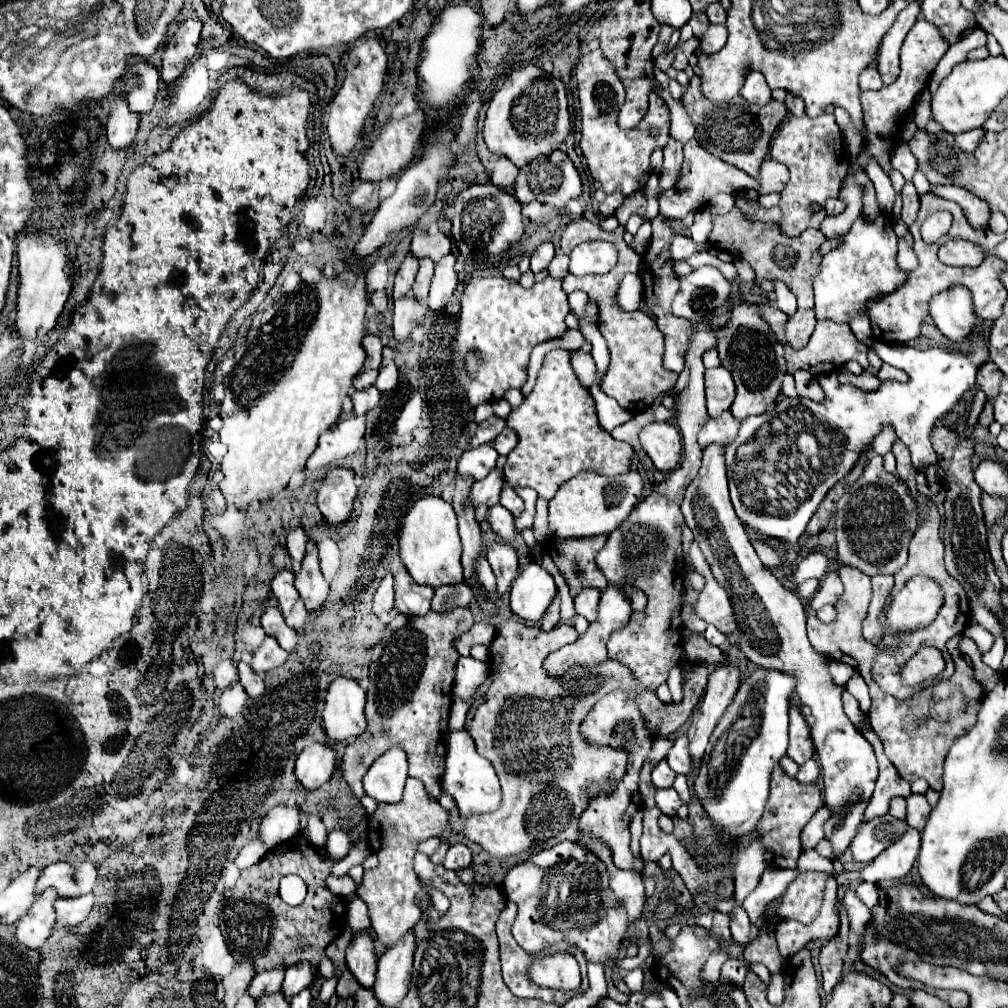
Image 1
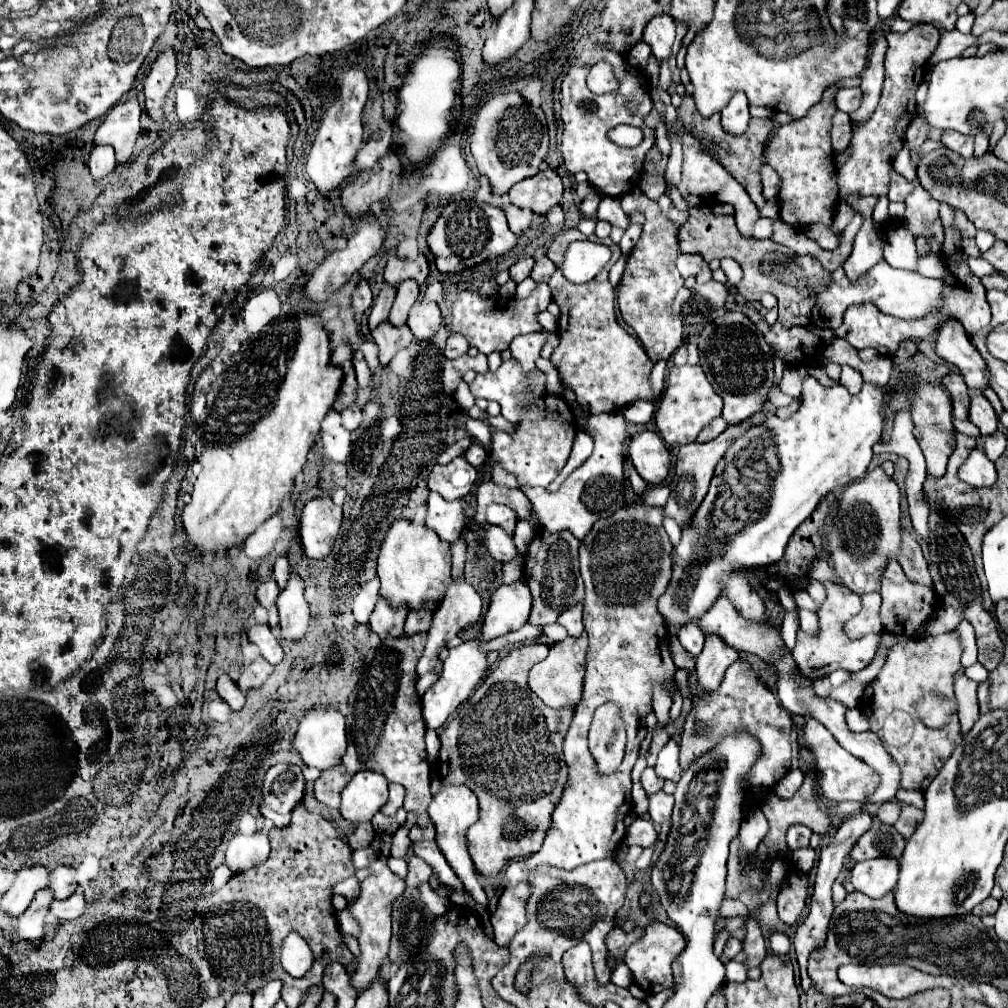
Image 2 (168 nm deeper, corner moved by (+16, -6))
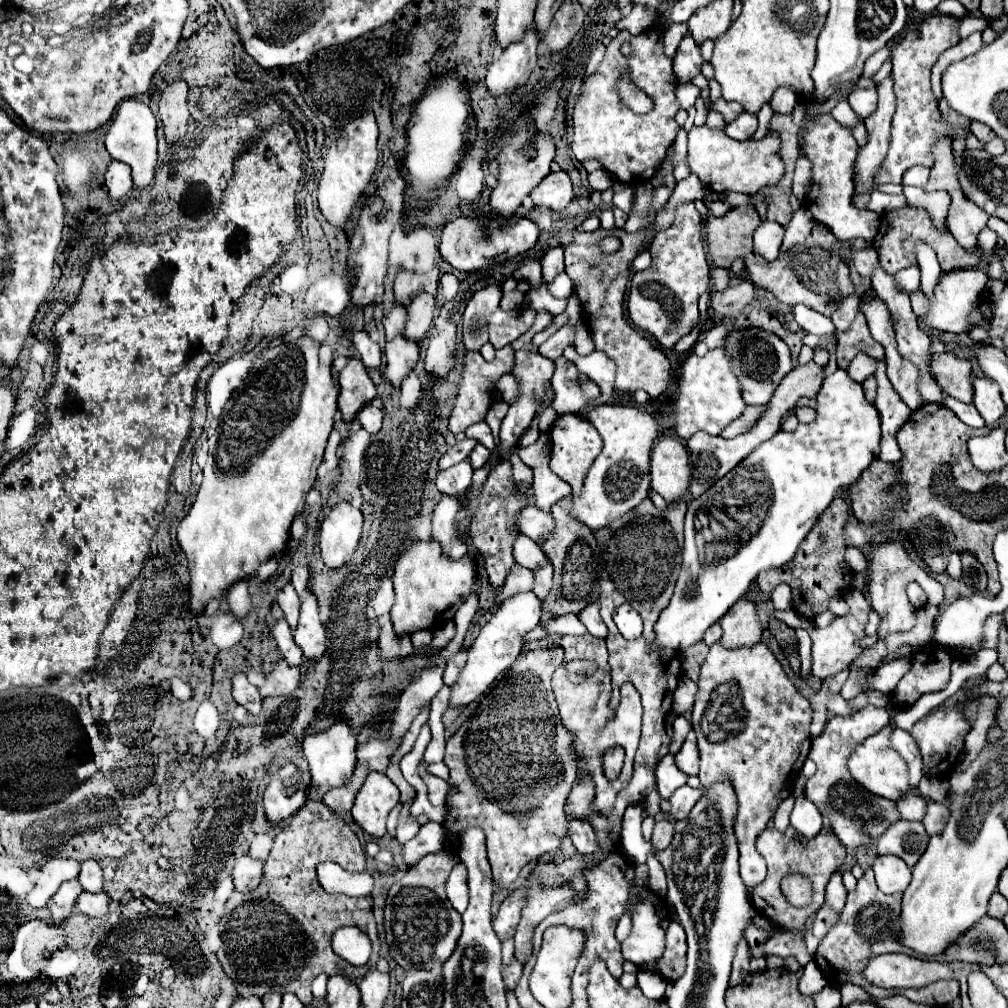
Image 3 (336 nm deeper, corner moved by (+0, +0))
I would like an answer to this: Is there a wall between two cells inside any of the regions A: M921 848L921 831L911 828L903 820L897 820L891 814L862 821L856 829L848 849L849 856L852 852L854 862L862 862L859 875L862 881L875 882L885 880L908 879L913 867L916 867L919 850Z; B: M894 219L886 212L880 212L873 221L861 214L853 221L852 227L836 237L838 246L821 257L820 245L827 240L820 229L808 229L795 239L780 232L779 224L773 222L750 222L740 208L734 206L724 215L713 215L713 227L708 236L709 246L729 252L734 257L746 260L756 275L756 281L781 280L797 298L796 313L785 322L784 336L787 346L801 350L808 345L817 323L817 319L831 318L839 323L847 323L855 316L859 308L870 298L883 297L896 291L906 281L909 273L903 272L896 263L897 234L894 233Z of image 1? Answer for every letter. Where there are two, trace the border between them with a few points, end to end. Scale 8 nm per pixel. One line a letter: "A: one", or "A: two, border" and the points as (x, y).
A: two, border (906, 824), (904, 831), (893, 842), (872, 861), (862, 865)
B: two, border (821, 257), (816, 273), (810, 281), (814, 294), (815, 316), (817, 318)

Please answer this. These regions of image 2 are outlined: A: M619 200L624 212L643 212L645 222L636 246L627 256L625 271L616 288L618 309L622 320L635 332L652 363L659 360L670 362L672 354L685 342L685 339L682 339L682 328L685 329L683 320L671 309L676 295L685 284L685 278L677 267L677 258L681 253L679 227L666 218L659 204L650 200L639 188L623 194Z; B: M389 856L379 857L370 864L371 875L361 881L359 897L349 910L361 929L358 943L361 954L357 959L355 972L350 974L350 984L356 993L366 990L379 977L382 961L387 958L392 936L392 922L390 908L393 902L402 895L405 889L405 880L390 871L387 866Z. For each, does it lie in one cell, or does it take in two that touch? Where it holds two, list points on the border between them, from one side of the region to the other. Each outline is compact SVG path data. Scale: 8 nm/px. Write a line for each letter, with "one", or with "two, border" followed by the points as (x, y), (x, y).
A: one
B: one

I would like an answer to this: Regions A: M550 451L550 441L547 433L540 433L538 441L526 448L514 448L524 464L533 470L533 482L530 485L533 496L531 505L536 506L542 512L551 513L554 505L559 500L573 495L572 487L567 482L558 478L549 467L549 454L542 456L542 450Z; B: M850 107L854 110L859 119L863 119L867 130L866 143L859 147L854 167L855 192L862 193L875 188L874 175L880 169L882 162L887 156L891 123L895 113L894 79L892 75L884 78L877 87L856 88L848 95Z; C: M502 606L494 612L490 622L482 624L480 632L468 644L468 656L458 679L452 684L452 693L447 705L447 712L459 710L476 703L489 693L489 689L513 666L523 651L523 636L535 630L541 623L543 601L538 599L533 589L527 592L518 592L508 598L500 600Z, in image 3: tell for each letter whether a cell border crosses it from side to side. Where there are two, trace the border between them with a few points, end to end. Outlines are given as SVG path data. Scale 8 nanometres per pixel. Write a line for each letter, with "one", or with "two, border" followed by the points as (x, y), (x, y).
A: one
B: two, border (877, 87), (876, 107), (863, 119)
C: one

